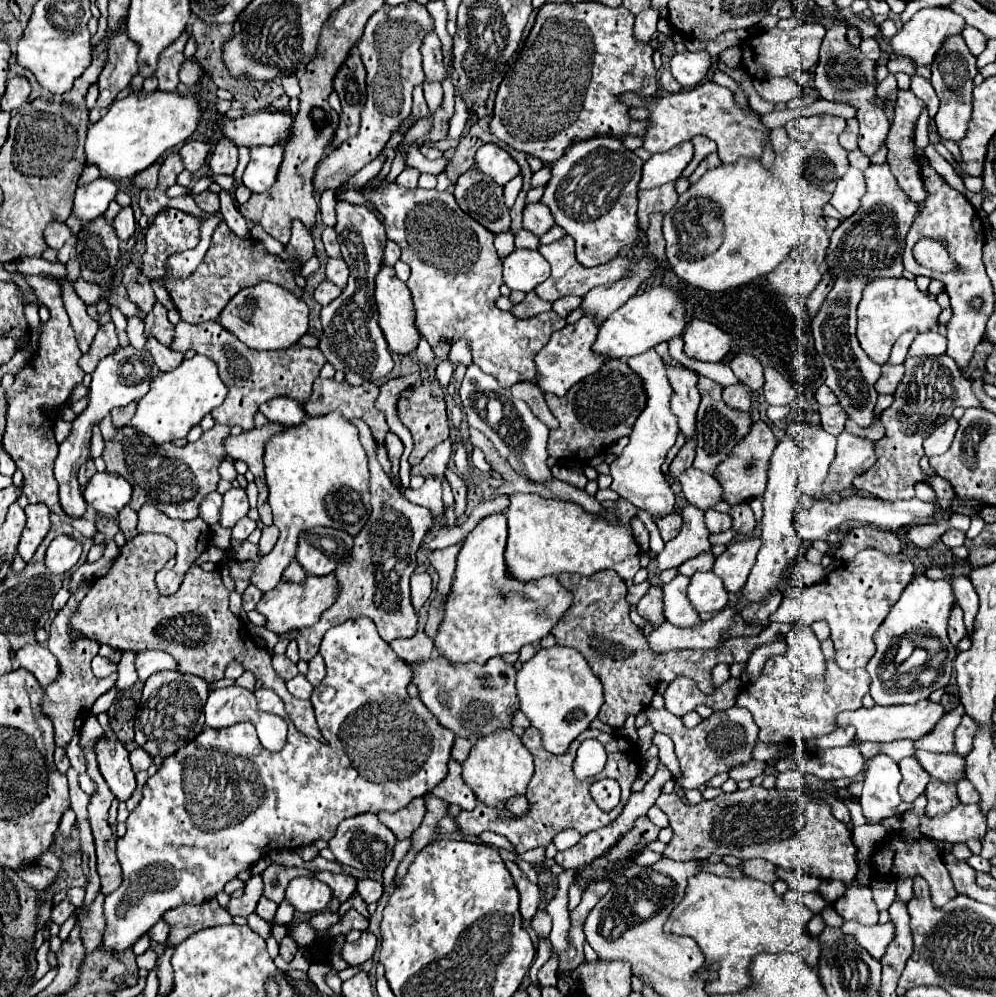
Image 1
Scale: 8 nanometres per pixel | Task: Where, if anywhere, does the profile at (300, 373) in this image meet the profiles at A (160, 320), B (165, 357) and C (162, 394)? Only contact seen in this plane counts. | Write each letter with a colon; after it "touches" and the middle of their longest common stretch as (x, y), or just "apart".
A: touches (173, 336)
B: touches (175, 350)
C: touches (219, 376)

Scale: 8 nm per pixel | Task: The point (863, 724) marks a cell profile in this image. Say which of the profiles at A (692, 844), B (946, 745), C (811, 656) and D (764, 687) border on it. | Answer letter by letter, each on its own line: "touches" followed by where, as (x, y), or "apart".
A: apart
B: touches (931, 729)
C: apart
D: touches (845, 710)

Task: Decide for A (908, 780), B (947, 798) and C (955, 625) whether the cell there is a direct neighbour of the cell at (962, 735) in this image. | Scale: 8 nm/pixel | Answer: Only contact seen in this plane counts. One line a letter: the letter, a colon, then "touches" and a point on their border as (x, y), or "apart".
A: apart
B: apart
C: apart

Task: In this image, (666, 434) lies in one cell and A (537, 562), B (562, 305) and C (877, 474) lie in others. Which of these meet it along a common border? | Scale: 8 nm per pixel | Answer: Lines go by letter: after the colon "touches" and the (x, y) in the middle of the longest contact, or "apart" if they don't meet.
A: touches (630, 502)
B: apart
C: apart

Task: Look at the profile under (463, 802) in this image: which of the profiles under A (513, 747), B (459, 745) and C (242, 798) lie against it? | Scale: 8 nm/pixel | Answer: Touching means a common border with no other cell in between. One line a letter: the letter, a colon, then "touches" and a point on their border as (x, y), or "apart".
A: touches (468, 786)
B: touches (456, 760)
C: touches (443, 777)

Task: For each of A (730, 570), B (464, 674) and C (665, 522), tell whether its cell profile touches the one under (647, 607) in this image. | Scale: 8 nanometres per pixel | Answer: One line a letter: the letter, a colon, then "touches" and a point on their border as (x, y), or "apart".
A: apart
B: apart
C: apart

